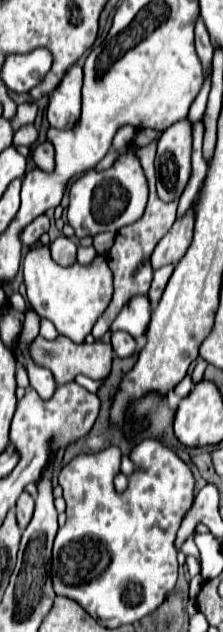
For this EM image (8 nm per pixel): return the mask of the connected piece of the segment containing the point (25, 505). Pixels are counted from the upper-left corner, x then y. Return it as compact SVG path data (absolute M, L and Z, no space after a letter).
M23 492L17 502L17 524L21 530L27 528L27 524L31 522L31 516L33 516L33 498L27 492Z

